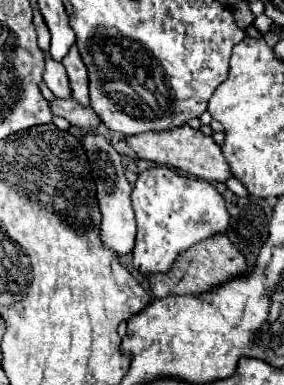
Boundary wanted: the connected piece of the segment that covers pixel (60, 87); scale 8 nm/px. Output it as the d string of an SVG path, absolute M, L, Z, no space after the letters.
M47 59L45 73L43 73L43 81L55 93L55 97L59 97L59 99L69 99L71 97L69 79L67 79L65 67L61 63L57 63L53 59Z

